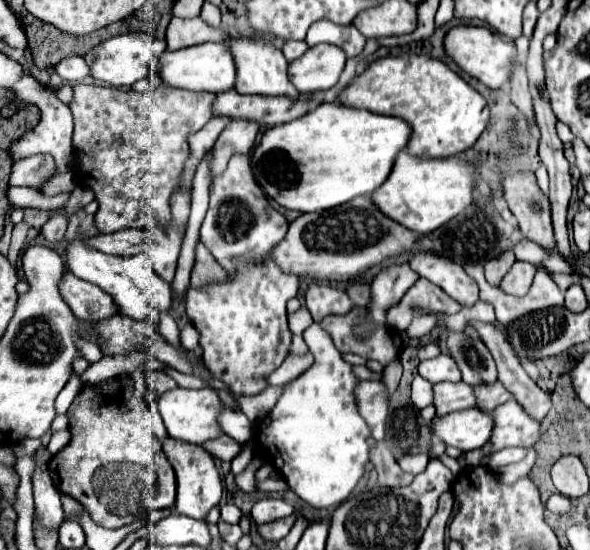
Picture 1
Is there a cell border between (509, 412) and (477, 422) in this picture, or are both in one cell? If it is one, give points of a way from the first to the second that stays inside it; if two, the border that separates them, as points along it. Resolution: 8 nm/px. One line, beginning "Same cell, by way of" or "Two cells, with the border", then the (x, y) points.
Two cells, with the border (464, 452), (479, 449), (491, 440), (492, 429), (495, 428), (495, 422), (493, 422), (491, 414)

